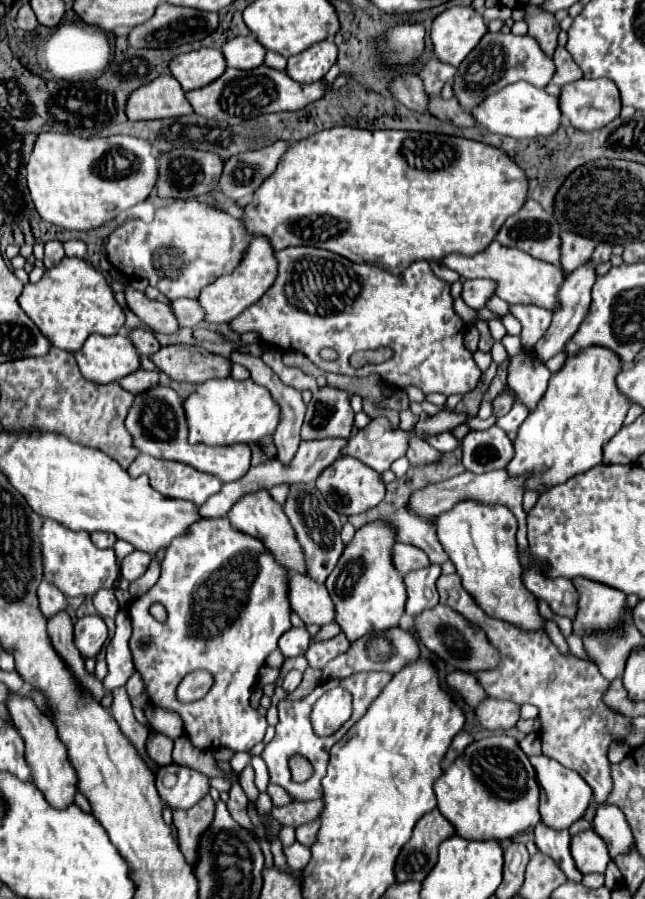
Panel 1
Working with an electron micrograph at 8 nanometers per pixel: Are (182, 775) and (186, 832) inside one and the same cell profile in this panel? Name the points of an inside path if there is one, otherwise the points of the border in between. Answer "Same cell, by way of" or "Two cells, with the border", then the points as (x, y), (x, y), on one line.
Two cells, with the border (172, 809), (186, 810), (192, 808), (209, 793)

